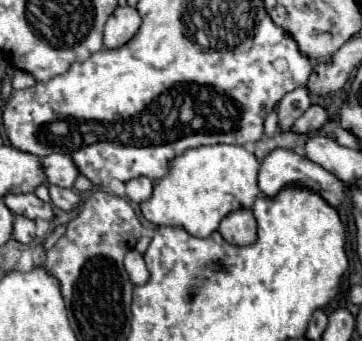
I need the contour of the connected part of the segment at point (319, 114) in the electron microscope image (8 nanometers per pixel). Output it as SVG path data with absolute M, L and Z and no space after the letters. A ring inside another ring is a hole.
M311 105L303 115L301 119L297 119L293 125L291 125L291 131L297 133L297 135L311 135L315 133L317 129L323 127L323 123L327 121L327 109L325 107L319 107L319 105Z

